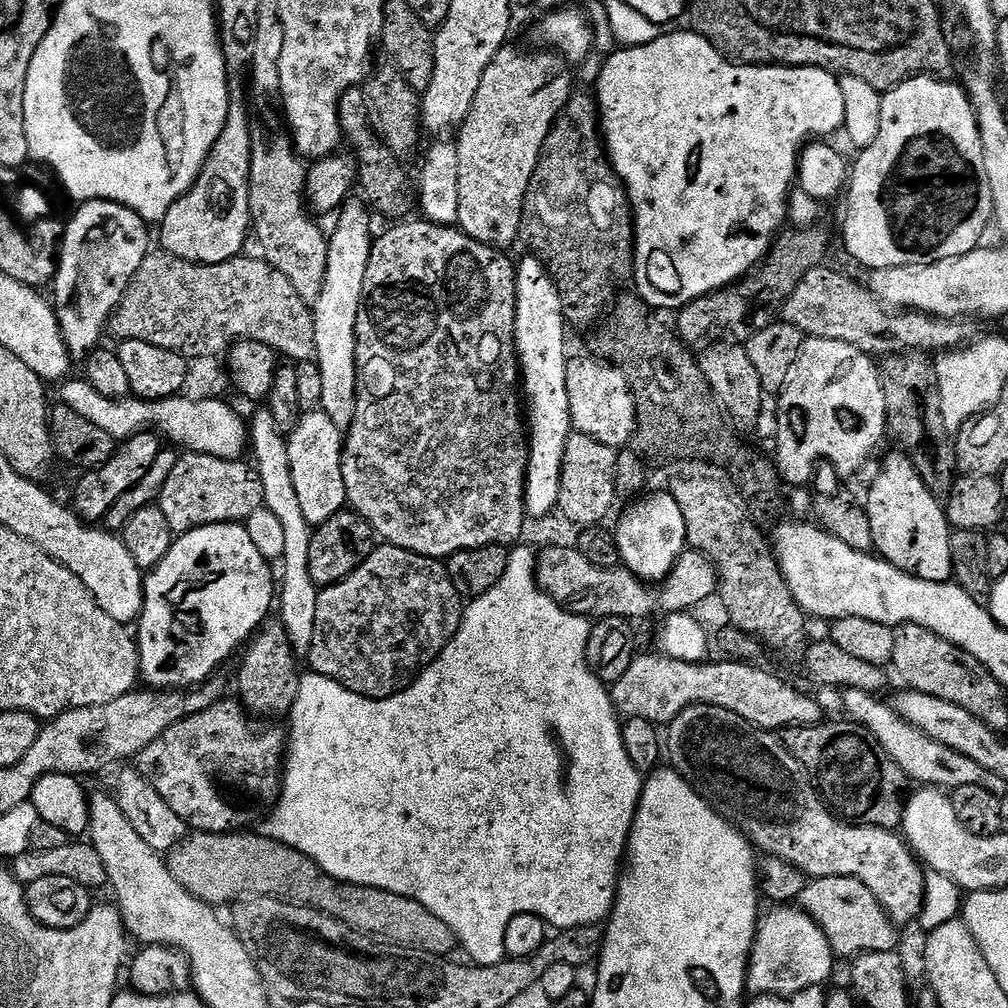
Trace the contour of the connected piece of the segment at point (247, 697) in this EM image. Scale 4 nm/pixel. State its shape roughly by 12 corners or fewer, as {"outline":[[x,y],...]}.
{"outline":[[265,623],[243,649],[240,703],[287,717],[301,673],[283,624]]}

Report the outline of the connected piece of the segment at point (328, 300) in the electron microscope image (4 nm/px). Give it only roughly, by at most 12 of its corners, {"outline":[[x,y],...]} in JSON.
{"outline":[[352,198],[328,236],[312,314],[320,408],[356,413],[356,323],[374,239]]}

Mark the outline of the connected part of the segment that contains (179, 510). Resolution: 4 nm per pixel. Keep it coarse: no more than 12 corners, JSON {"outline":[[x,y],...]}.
{"outline":[[188,452],[158,501],[174,534],[247,522],[255,467]]}

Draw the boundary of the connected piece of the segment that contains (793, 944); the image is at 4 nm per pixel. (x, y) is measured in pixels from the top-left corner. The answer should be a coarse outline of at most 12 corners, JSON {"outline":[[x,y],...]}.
{"outline":[[799,906],[763,913],[747,991],[793,996],[832,976],[834,953]]}

